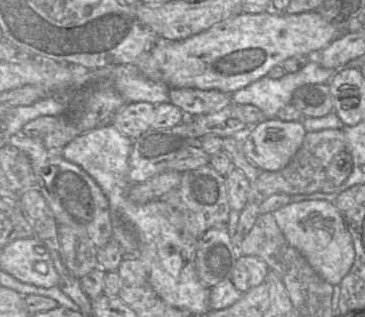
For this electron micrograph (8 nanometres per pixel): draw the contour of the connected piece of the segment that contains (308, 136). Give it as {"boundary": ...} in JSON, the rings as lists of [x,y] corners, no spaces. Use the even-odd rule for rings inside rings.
{"boundary":[[[324,129],[306,132],[302,145],[289,164],[276,172],[261,171],[259,176],[250,182],[248,202],[261,203],[274,194],[309,195],[320,192],[320,187],[327,180],[327,169],[333,158],[346,151],[346,137],[340,129]]]}

